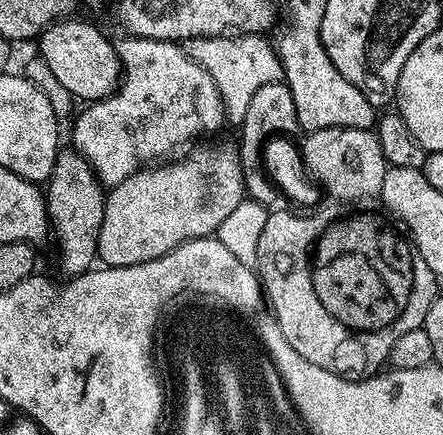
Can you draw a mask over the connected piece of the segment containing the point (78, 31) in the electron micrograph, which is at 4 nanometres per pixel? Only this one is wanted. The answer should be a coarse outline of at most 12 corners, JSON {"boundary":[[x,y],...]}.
{"boundary":[[57,19],[39,58],[73,100],[120,85],[115,44],[92,23]]}

